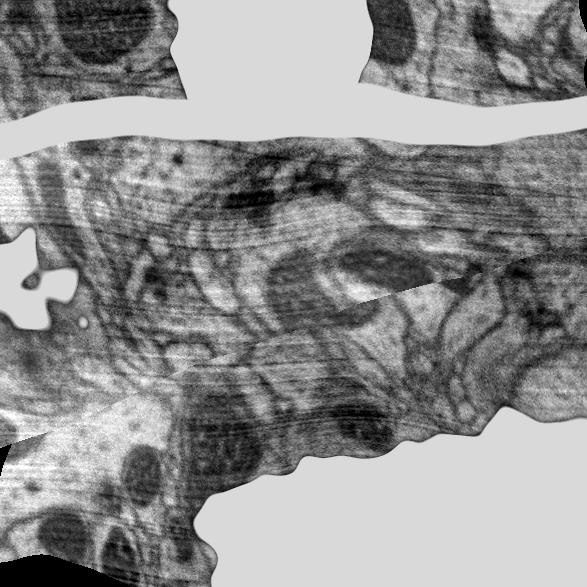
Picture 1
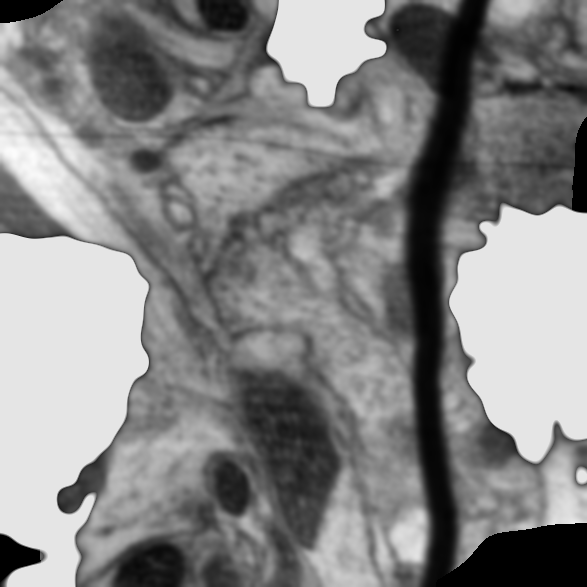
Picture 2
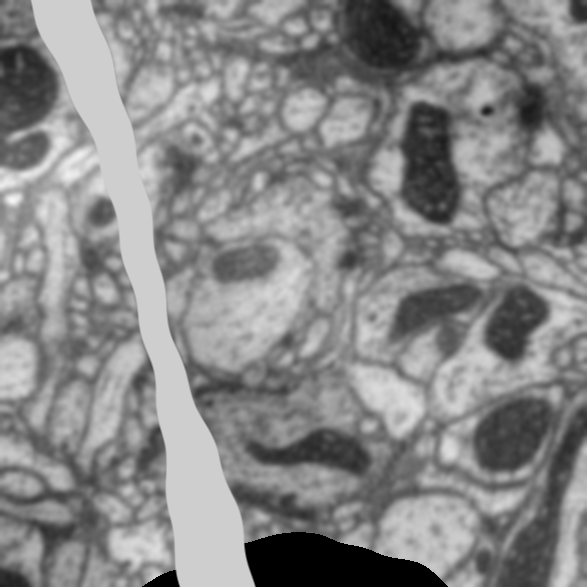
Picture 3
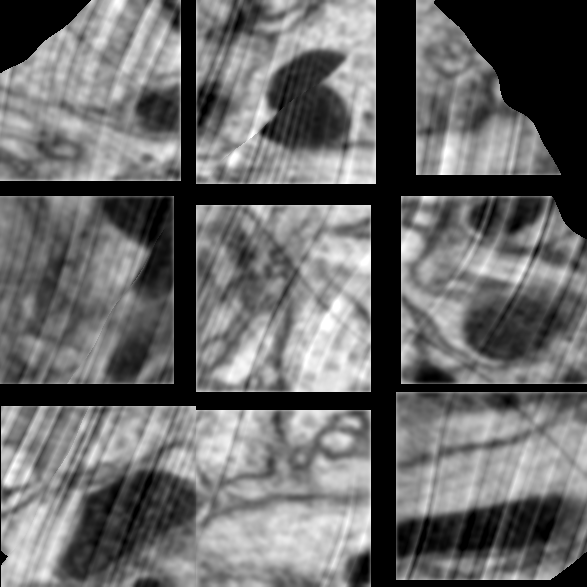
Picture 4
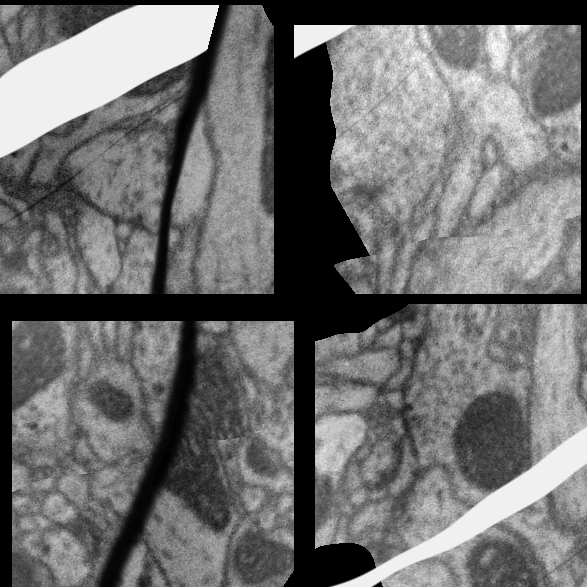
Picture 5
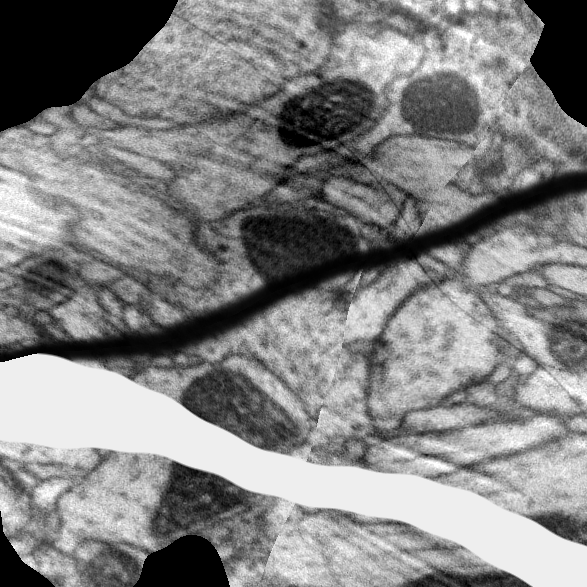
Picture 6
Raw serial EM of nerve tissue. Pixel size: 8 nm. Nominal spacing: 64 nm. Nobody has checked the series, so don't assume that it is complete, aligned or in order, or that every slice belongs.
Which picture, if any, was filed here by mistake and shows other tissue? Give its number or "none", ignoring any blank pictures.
3

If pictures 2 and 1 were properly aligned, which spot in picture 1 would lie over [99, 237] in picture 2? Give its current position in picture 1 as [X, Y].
[12, 214]

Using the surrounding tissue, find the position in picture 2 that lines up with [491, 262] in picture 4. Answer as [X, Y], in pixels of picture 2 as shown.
[191, 47]

